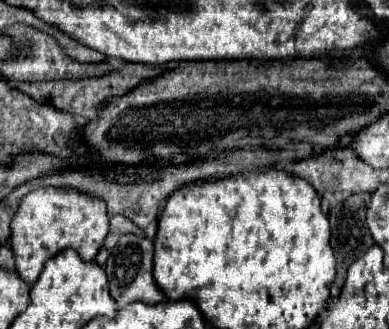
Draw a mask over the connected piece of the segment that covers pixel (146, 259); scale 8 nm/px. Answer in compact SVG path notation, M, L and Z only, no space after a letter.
M123 235L105 263L105 275L109 281L111 297L115 299L119 309L123 309L125 305L129 305L133 301L161 303L165 299L165 295L159 291L159 287L155 285L155 279L153 279L153 241L147 237Z

